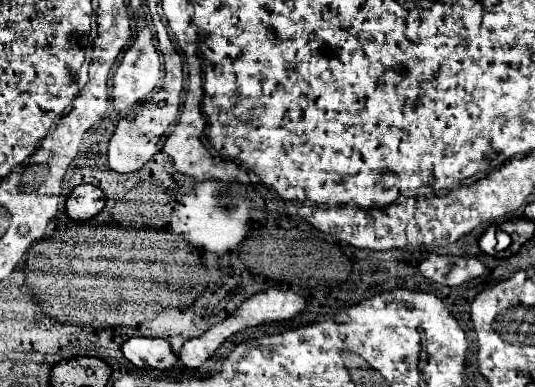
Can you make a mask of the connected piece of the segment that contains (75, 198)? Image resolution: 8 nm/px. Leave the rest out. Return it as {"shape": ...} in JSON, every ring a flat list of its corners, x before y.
{"shape":[[78,185,66,201,66,215,72,221,88,221,104,207,104,193,94,185]]}

